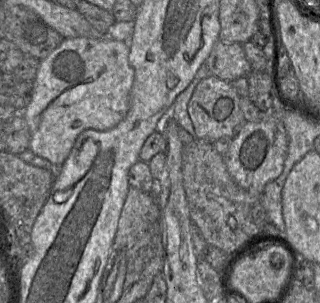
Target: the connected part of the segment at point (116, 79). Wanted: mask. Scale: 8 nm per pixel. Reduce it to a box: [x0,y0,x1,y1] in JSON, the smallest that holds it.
[20,37,135,166]

